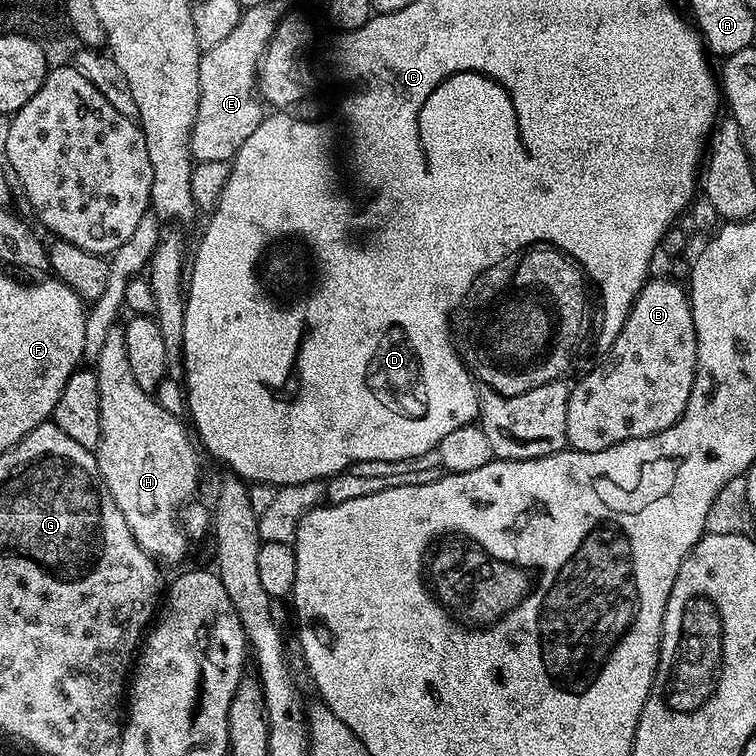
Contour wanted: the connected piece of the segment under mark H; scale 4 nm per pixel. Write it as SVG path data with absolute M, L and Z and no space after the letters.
M123 327L109 330L101 353L94 361L94 371L98 378L102 418L100 444L94 449L98 470L138 546L161 565L176 564L190 547L178 517L195 497L192 495L200 480L197 445L194 442L192 445L183 422L134 382L130 358L126 358Z

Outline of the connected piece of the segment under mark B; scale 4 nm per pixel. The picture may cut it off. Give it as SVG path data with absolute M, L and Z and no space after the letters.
M652 278L645 284L644 289L636 295L634 306L626 318L620 332L611 337L606 351L600 357L600 362L595 364L589 372L583 373L580 381L571 385L568 393L568 409L566 410L566 434L568 435L568 448L573 452L593 452L594 450L606 450L618 442L626 442L630 438L646 438L650 434L658 434L674 422L686 410L686 402L690 398L690 390L694 386L694 374L696 373L696 331L694 330L694 318L692 317L692 301L683 283L667 278Z

